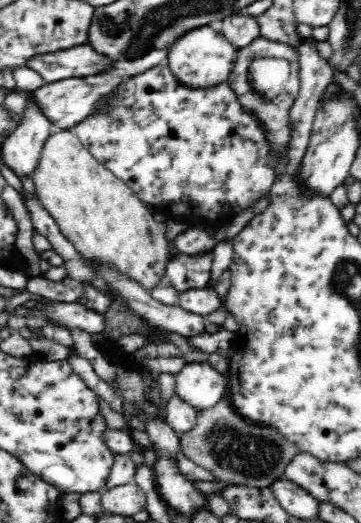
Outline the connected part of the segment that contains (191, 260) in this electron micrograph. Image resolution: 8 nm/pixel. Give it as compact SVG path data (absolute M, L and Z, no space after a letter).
M178 252L169 256L166 266L166 281L178 292L190 289L202 289L210 282L212 253L202 252L197 255Z

